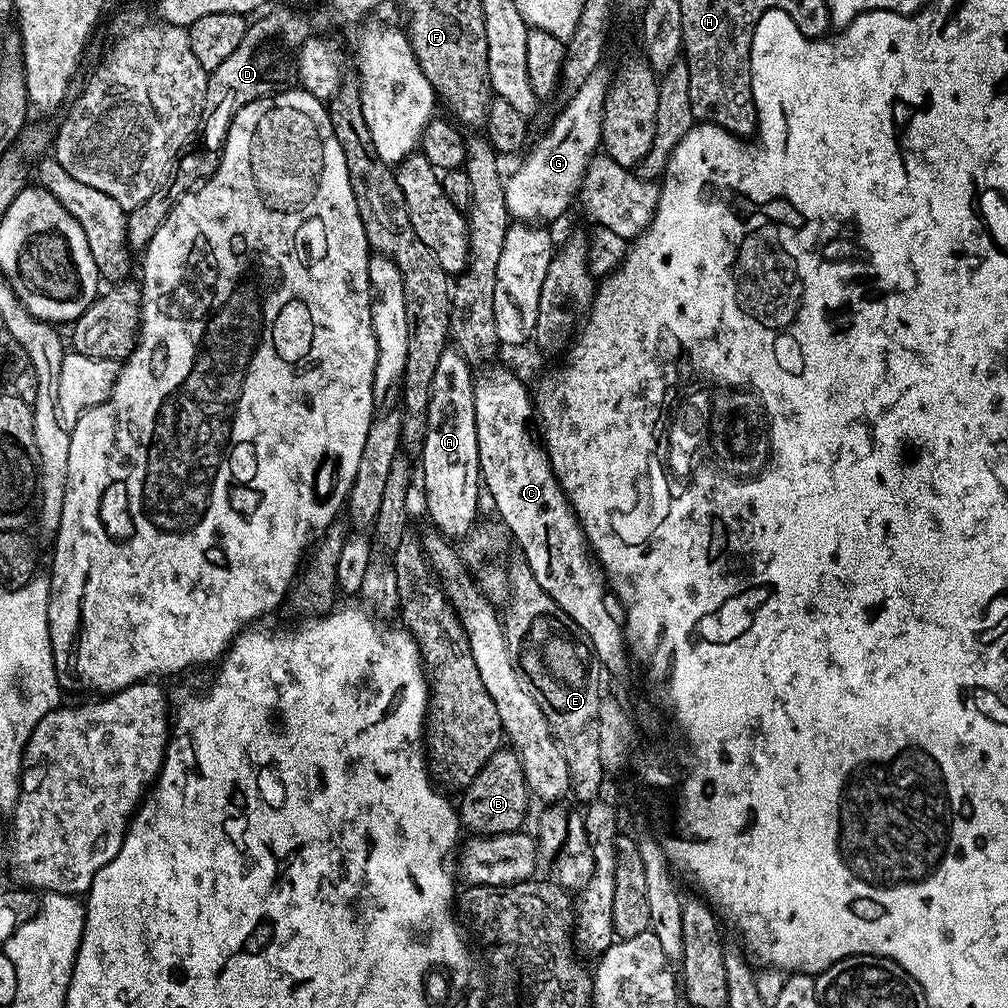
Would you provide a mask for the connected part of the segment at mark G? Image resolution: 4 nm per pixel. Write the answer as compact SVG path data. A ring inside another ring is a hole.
M598 67L582 88L560 109L548 133L532 148L532 153L520 164L520 169L507 177L504 185L509 217L516 222L548 222L556 220L577 199L584 172L593 160L602 141L602 114L608 96L610 76ZM597 148L597 149L596 149Z

